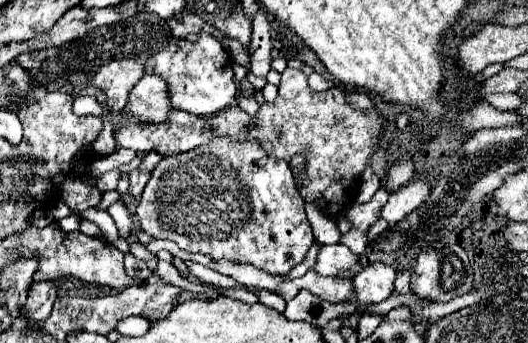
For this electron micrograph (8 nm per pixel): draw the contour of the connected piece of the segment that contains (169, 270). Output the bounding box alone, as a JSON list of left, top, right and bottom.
[155,261,219,300]

